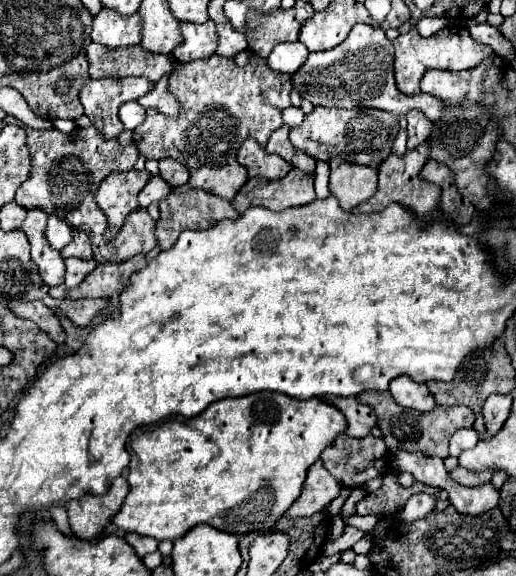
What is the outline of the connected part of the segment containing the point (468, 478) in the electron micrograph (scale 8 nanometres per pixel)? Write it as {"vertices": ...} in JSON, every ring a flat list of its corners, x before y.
{"vertices":[[457,466,453,472,451,472,451,478,463,486,481,486,485,482,491,480,493,476,493,468,487,468,487,470,481,470,481,472,473,472,473,470,467,470,467,468,461,468]]}

